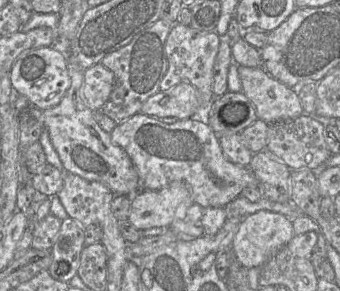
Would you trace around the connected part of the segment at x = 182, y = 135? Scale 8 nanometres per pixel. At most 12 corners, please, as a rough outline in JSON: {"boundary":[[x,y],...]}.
{"boundary":[[141,112],[110,133],[139,190],[191,187],[204,209],[259,181],[207,121]]}

